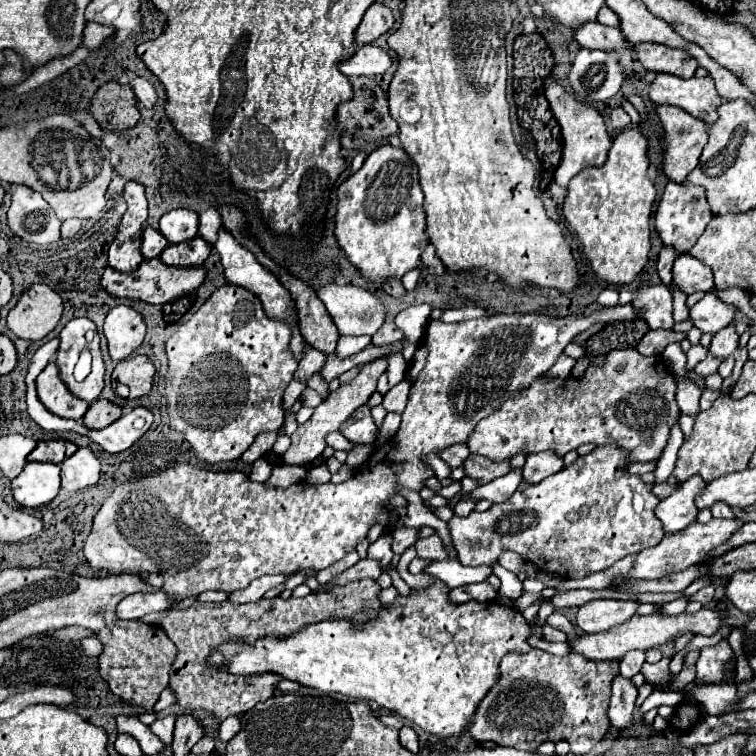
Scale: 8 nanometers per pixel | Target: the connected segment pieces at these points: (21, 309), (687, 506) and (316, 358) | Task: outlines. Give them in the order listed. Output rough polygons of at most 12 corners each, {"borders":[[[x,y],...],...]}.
{"borders":[[[33,285],[9,311],[17,337],[39,341],[57,327],[63,299]],[[699,477],[679,485],[659,501],[655,515],[665,533],[677,533],[695,521]],[[307,343],[294,378],[307,383],[327,356]]]}

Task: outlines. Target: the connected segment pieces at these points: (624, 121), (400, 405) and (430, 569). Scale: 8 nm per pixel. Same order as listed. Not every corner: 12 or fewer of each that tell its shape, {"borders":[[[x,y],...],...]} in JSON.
{"borders":[[[621,107],[611,111],[609,121],[615,129],[625,129],[631,123]],[[401,381],[383,397],[383,407],[403,413],[409,397],[409,383]],[[457,559],[433,561],[423,573],[451,589],[483,583],[493,571],[465,567]]]}

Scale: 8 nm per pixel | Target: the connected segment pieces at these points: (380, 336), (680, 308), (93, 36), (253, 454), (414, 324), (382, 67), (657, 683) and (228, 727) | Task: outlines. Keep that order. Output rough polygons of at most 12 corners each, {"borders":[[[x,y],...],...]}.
{"borders":[[[393,321],[373,335],[373,345],[403,341],[401,329]],[[673,293],[673,321],[689,319],[687,297]],[[87,23],[83,45],[99,49],[115,29],[101,31],[101,25]],[[260,433],[257,441],[241,455],[255,463],[271,451],[278,434]],[[431,305],[403,309],[395,323],[409,337],[403,357],[413,359],[429,321]],[[363,45],[339,69],[347,77],[375,77],[391,67],[381,47]],[[669,657],[643,663],[641,673],[659,691],[671,687]],[[231,715],[221,723],[219,741],[227,743],[241,729],[241,717]]]}

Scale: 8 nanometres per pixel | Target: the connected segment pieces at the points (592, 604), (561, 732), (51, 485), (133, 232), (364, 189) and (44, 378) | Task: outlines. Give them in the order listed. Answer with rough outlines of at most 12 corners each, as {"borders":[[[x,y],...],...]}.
{"borders":[[[599,599],[577,611],[577,627],[601,633],[635,615],[639,603]],[[501,659],[475,741],[585,755],[611,729],[619,661]],[[27,463],[13,479],[23,507],[57,497],[59,465]],[[125,185],[127,211],[108,250],[108,265],[133,271],[141,265],[147,221],[143,185]],[[379,145],[339,185],[337,243],[365,279],[429,245],[417,165]],[[51,361],[37,377],[41,403],[55,415],[79,421],[87,403],[61,381]]]}

